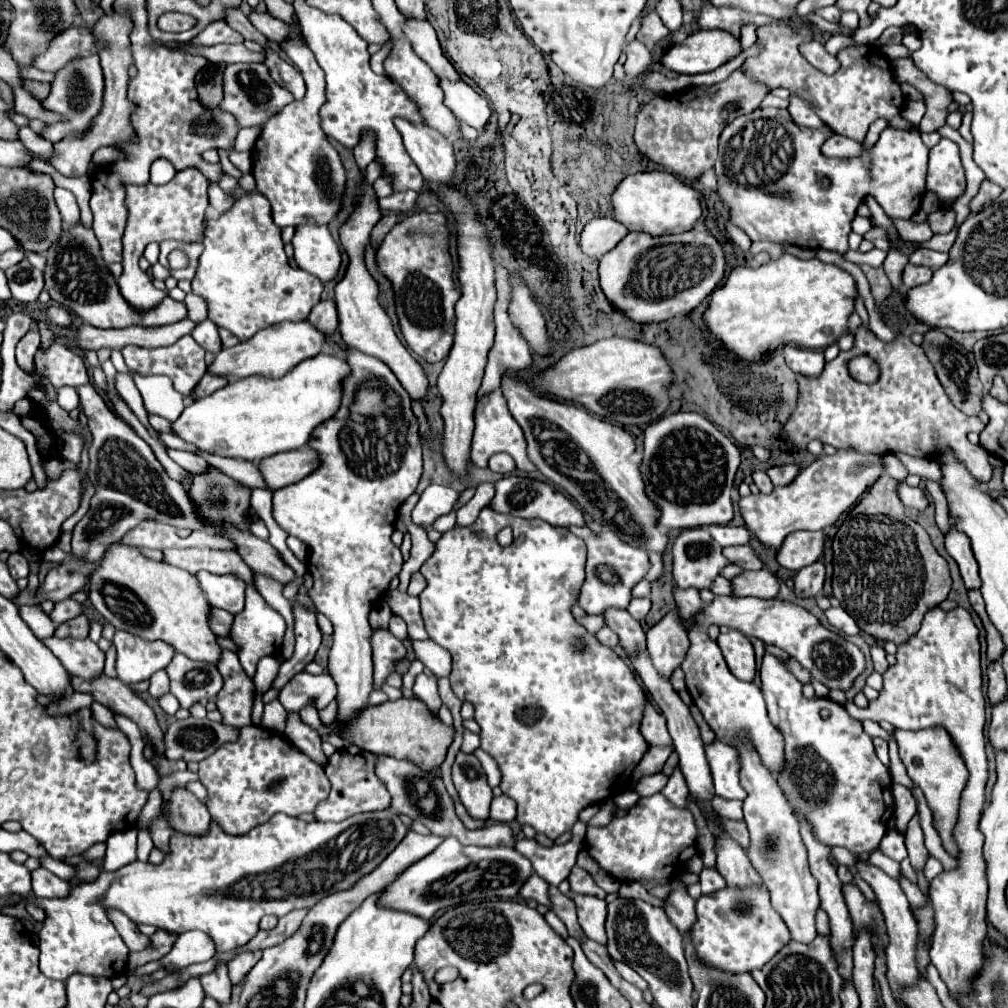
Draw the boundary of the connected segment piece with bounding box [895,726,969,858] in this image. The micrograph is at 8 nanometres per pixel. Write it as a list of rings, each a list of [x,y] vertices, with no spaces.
[[[937,726],[937,728],[927,728],[927,730],[897,730],[895,732],[897,744],[899,744],[899,756],[903,760],[903,764],[907,766],[907,774],[909,778],[921,788],[931,812],[933,812],[933,826],[939,832],[939,838],[943,842],[943,848],[957,858],[959,848],[953,840],[953,828],[957,824],[957,816],[959,816],[959,800],[961,800],[961,792],[967,784],[969,772],[967,766],[961,758],[961,754],[957,752],[957,746],[953,744],[951,736],[947,734],[945,728]]]

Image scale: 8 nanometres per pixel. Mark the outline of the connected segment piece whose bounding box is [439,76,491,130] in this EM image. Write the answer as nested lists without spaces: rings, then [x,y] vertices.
[[[439,76],[439,86],[443,88],[443,102],[445,106],[463,122],[467,122],[469,126],[473,126],[475,130],[483,130],[489,116],[491,116],[491,110],[489,110],[489,104],[487,100],[477,94],[467,82],[463,80],[447,80],[443,76]]]

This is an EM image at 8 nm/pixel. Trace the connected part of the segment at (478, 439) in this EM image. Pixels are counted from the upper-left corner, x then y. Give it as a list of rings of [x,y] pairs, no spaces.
[[[501,388],[485,394],[479,402],[477,402],[477,414],[475,414],[477,426],[475,426],[475,436],[473,436],[473,446],[471,446],[471,460],[475,466],[479,468],[487,468],[487,462],[493,454],[497,452],[507,452],[509,456],[513,456],[517,470],[521,472],[535,472],[535,466],[531,464],[531,460],[527,458],[527,444],[523,438],[523,430],[519,428],[519,424],[513,420],[513,416],[507,410],[507,404],[503,400]]]

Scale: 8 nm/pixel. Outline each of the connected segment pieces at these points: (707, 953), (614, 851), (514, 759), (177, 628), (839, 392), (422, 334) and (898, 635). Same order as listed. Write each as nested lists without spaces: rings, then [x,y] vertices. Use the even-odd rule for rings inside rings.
[[[731,888],[697,900],[697,922],[691,930],[697,956],[727,972],[751,972],[767,964],[789,940],[783,918],[773,910],[765,888]]]
[[[663,794],[641,798],[623,818],[613,818],[605,828],[587,828],[589,856],[615,880],[665,884],[697,854],[697,824],[687,808],[673,806]]]
[[[483,508],[477,522],[445,532],[441,540],[435,544],[433,556],[421,566],[421,574],[427,578],[427,588],[421,592],[421,614],[425,620],[425,628],[439,646],[443,646],[453,656],[453,670],[451,670],[451,688],[461,698],[475,706],[475,722],[481,726],[481,748],[491,754],[501,772],[503,782],[501,790],[517,804],[517,822],[529,824],[537,832],[547,834],[551,840],[561,836],[563,832],[571,830],[577,822],[577,814],[591,806],[605,802],[607,798],[613,798],[615,794],[629,788],[633,768],[639,764],[643,754],[649,750],[649,744],[643,740],[639,732],[639,720],[643,718],[643,704],[647,700],[641,684],[637,682],[631,668],[621,660],[611,648],[599,644],[593,634],[589,634],[585,628],[577,624],[577,620],[571,614],[571,606],[575,604],[575,596],[579,594],[579,588],[585,580],[585,558],[587,558],[587,546],[581,538],[571,534],[567,528],[555,528],[551,524],[543,524],[543,520],[515,520],[515,516],[503,516],[491,508]],[[509,526],[513,530],[513,544],[501,546],[497,542],[497,532]]]
[[[111,544],[101,568],[91,576],[89,600],[115,630],[125,630],[143,640],[161,640],[191,660],[217,664],[221,658],[221,646],[209,626],[211,606],[197,576],[147,560],[133,546]]]
[[[861,324],[855,332],[855,346],[851,350],[839,352],[835,360],[825,364],[825,370],[819,376],[797,374],[797,384],[797,406],[783,426],[787,440],[795,448],[805,448],[811,440],[821,440],[823,444],[831,444],[835,448],[855,446],[871,454],[889,454],[895,450],[931,458],[933,450],[943,446],[953,450],[977,480],[991,480],[993,468],[987,460],[987,450],[967,440],[967,434],[980,434],[985,424],[979,418],[959,412],[949,402],[923,348],[913,344],[911,338],[903,334],[897,334],[893,342],[883,342]],[[859,354],[869,354],[879,362],[881,376],[875,384],[861,384],[849,376],[847,360]]]
[[[417,212],[399,222],[381,242],[377,252],[379,270],[393,282],[397,316],[409,348],[425,362],[435,364],[447,358],[453,346],[455,302],[459,288],[453,282],[453,264],[447,250],[449,232],[441,212]]]
[[[883,474],[837,530],[833,538],[833,594],[865,634],[899,646],[919,632],[925,612],[947,598],[951,590],[951,576],[947,562],[935,552],[929,534],[905,514],[895,488],[897,480]]]

